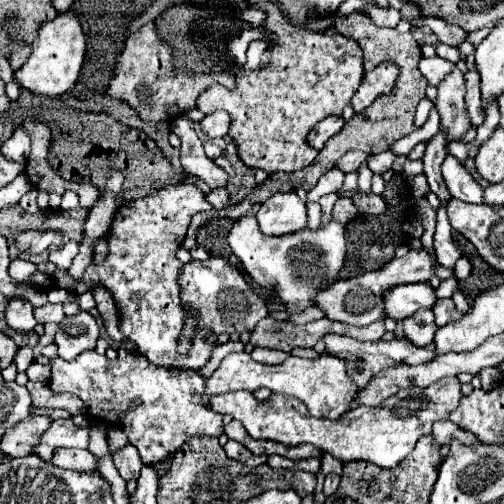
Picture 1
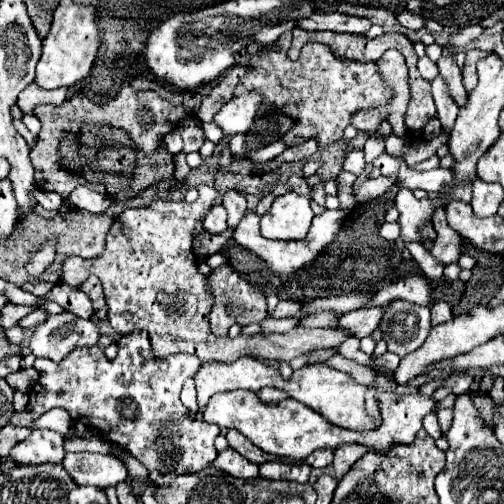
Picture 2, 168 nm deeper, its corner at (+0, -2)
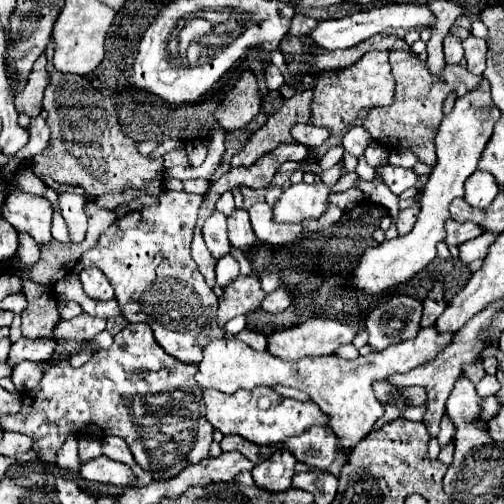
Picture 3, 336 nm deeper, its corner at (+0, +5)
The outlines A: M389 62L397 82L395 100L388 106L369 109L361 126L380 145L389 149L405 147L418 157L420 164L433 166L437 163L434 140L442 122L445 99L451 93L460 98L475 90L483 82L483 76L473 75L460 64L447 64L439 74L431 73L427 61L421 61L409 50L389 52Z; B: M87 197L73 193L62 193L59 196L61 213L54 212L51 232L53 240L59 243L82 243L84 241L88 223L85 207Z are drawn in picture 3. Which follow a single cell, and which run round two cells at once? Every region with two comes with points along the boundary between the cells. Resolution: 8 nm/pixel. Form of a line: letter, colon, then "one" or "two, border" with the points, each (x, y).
A: one
B: two, border (61, 213), (60, 215), (65, 221), (71, 241)

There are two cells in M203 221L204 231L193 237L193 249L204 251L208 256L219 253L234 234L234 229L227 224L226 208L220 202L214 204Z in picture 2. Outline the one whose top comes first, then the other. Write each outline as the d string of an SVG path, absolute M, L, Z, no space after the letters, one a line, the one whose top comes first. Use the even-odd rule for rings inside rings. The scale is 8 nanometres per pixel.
M220 202L214 204L209 209L203 221L203 230L212 235L221 235L221 232L224 232L225 228L229 228L227 224L227 210Z
M232 227L225 228L221 235L212 235L202 231L193 237L193 249L206 252L206 255L216 254L226 244L227 240L233 238L234 229Z

